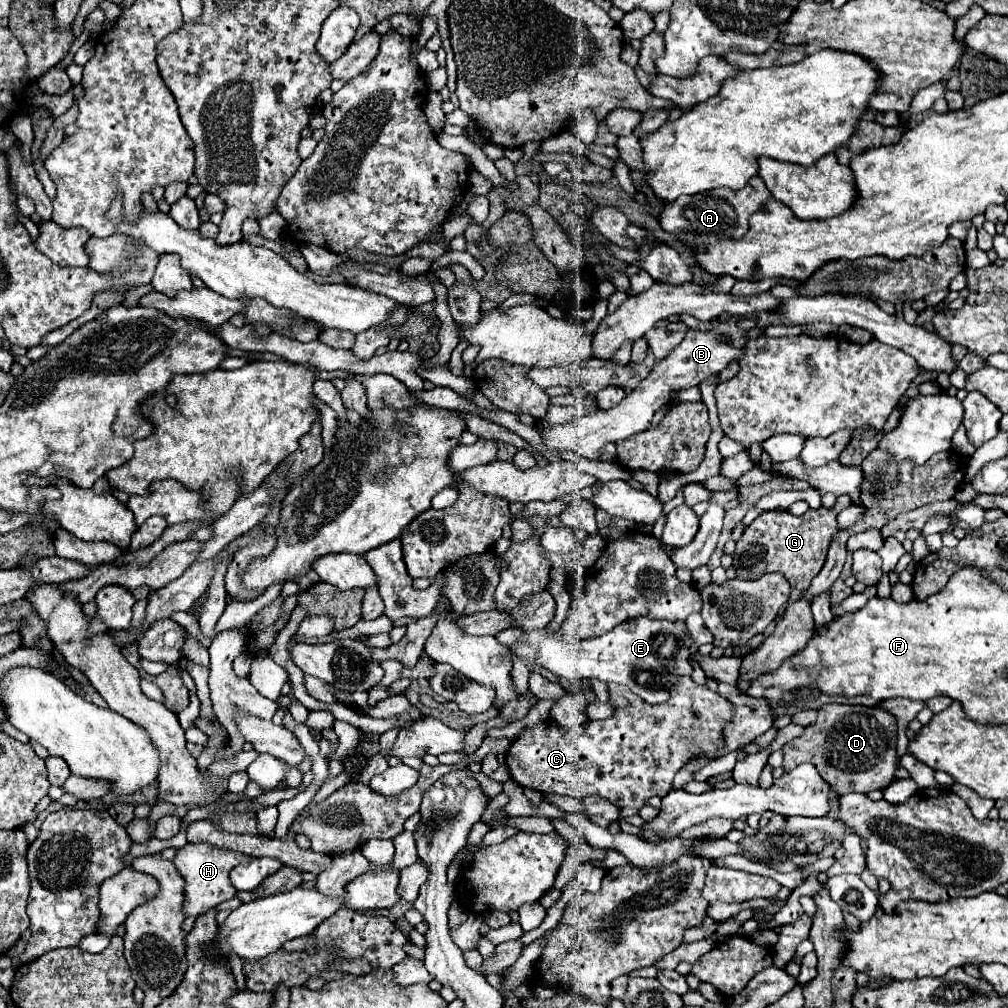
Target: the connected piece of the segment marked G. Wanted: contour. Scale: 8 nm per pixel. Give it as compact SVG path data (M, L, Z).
M837 497L837 505L831 509L817 509L807 511L801 517L791 515L785 509L775 509L761 513L737 541L737 549L733 553L733 567L737 569L739 579L755 581L765 573L779 571L785 575L789 585L797 591L807 591L813 577L823 569L827 551L829 551L829 537L837 531L837 513L851 505L849 497Z

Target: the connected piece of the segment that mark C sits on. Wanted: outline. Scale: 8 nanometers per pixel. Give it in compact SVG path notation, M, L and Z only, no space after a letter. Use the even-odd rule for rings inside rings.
M681 677L681 681L677 681L677 685L673 685L673 693L669 693L669 701L667 703L661 703L661 705L649 705L647 701L641 701L641 697L637 697L635 693L629 693L627 687L623 685L609 685L609 705L613 707L613 715L609 719L601 719L601 721L585 721L583 725L579 727L573 727L573 729L563 729L559 727L555 721L547 719L547 721L539 721L527 729L523 729L519 733L519 737L511 743L509 751L507 751L507 769L509 769L509 775L511 779L521 785L523 789L535 789L535 791L541 791L543 795L569 795L569 797L575 797L575 799L585 799L585 797L591 797L591 795L597 795L597 797L603 797L603 799L609 799L613 805L617 805L619 809L623 807L633 807L633 809L641 809L651 797L665 797L665 793L671 791L671 781L675 777L675 773L691 759L695 757L709 757L709 759L717 759L719 751L725 747L725 735L723 735L723 727L727 723L733 721L733 713L735 713L735 705L721 697L717 691L711 691L707 685L697 685L691 677Z

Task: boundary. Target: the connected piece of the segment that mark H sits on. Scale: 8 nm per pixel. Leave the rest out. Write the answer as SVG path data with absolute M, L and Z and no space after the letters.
M187 843L185 847L177 849L177 855L173 857L173 865L185 879L185 913L187 915L201 915L219 903L233 899L235 889L229 881L229 873L233 867L237 867L241 861L245 861L243 853L231 851L231 849L217 849L215 845L205 843Z

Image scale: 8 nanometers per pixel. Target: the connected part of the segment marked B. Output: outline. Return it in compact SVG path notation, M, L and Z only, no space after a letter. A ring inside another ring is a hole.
M731 319L729 323L715 321L715 329L701 333L701 331L689 331L687 337L679 347L675 347L667 359L661 363L655 363L651 375L643 379L617 407L609 411L595 411L585 417L573 419L563 425L549 425L545 423L541 429L543 447L547 453L575 453L583 459L601 461L601 455L605 453L607 443L617 443L621 439L633 437L641 431L645 431L651 425L651 419L657 409L665 407L669 403L669 393L675 389L689 389L699 385L703 379L707 379L713 373L723 371L731 359L739 359L743 355L745 347L745 331L737 329L737 319Z

